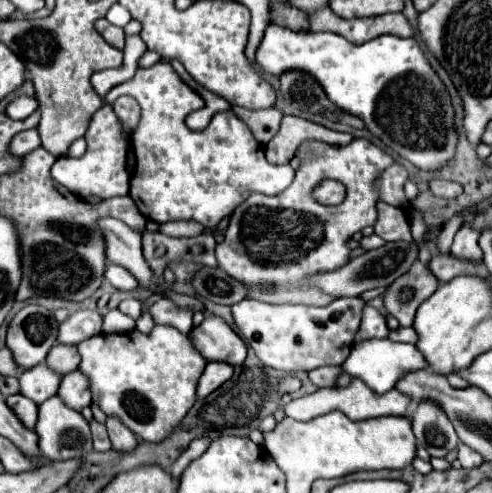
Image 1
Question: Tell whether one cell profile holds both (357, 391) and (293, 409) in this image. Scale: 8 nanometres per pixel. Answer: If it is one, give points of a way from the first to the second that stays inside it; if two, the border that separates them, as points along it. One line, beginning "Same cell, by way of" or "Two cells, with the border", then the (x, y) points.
Same cell, by way of (325, 399)

